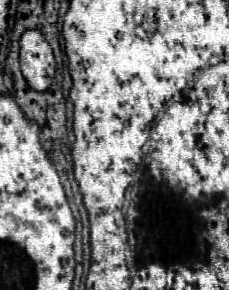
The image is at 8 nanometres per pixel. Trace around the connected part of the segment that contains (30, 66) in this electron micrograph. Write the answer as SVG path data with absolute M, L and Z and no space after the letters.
M25 30L21 36L21 72L33 90L47 90L55 78L55 58L39 30Z

